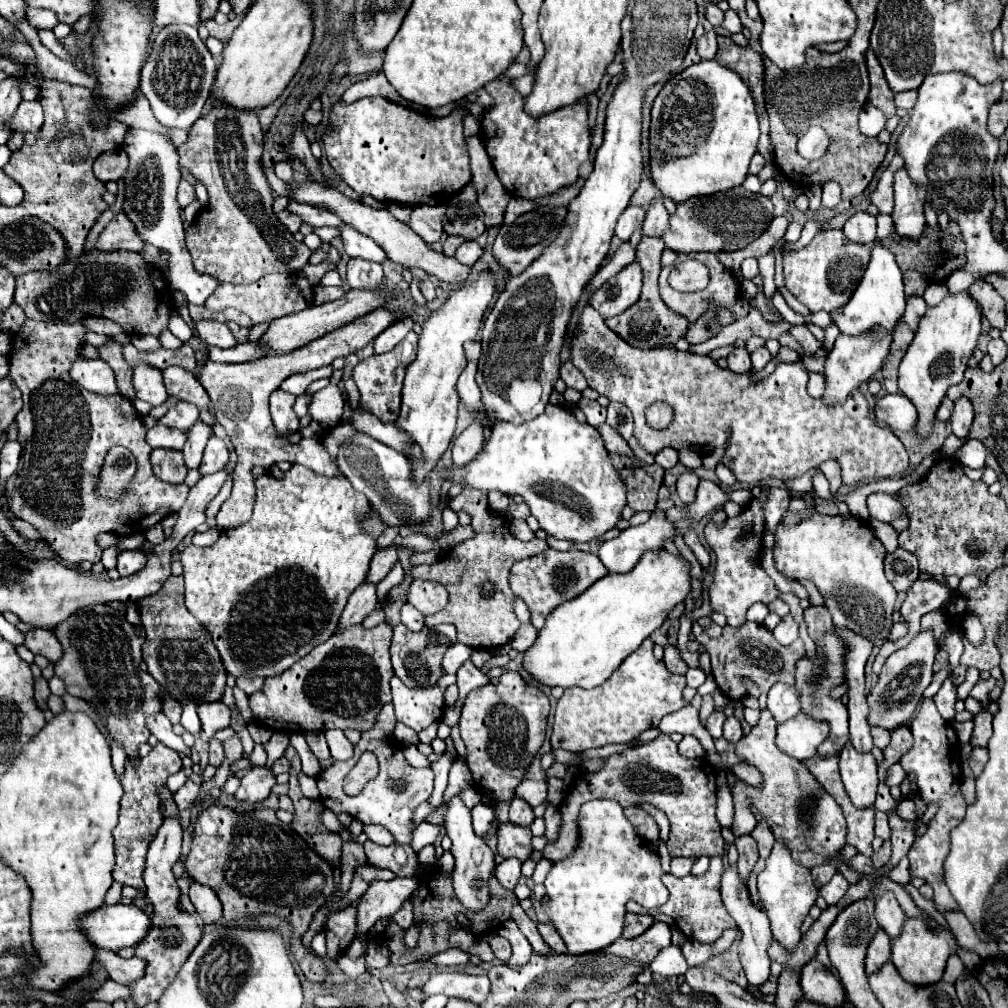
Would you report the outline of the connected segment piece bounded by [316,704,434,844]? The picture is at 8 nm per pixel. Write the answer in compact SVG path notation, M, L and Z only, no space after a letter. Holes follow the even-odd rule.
M384 704L384 706L380 708L380 716L376 716L376 724L374 724L368 732L362 732L360 742L354 746L354 756L352 756L350 760L344 760L344 762L342 762L342 760L332 760L332 764L330 764L326 770L320 772L320 776L316 778L316 782L318 782L318 788L320 788L320 800L322 800L322 804L324 804L328 810L332 810L334 814L350 814L352 818L360 820L362 824L380 824L380 826L384 826L384 828L392 834L394 844L410 844L410 842L412 842L412 816L414 816L414 810L418 808L418 804L430 798L432 788L434 788L434 772L432 772L430 768L414 768L406 762L402 746L398 745L398 743L396 746L393 741L394 726L396 726L396 724L398 724L398 720L396 720L396 714L394 714L394 710L392 710L392 704ZM366 750L370 750L370 752L374 752L374 754L378 756L380 772L378 772L378 776L376 776L374 780L370 780L370 782L364 786L364 790L362 790L358 796L348 796L343 790L344 776L346 776L346 774L350 772L350 768L356 764L356 760L360 758L360 754L366 752Z

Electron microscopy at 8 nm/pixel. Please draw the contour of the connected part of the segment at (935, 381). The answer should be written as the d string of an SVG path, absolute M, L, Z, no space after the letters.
M946 292L938 306L926 310L926 316L920 320L918 330L914 334L912 344L908 346L900 370L898 370L898 386L904 396L908 396L918 410L918 434L926 438L932 430L934 412L940 406L946 390L952 384L960 384L964 378L964 370L968 368L968 360L976 350L976 342L982 334L982 308L972 300L970 292Z

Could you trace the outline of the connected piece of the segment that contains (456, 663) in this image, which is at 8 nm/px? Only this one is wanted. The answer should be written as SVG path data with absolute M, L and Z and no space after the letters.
M454 644L446 654L444 654L444 672L448 674L456 674L458 668L470 658L472 654L472 648L470 646L464 646L464 644Z

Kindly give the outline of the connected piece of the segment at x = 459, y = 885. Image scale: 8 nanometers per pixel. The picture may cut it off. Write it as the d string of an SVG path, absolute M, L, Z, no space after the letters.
M452 796L444 802L444 828L446 836L452 840L452 854L456 858L454 864L454 892L456 898L466 906L468 910L480 910L488 902L488 878L494 870L494 854L486 846L486 842L474 834L472 822L470 822L470 808L460 800L460 796Z

